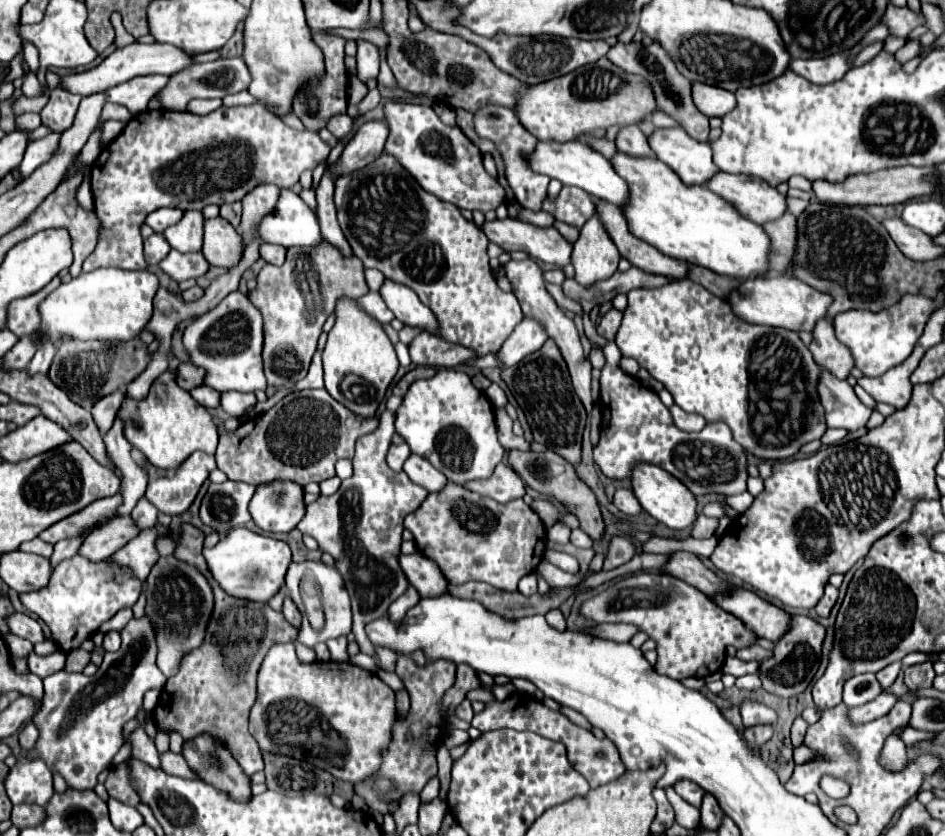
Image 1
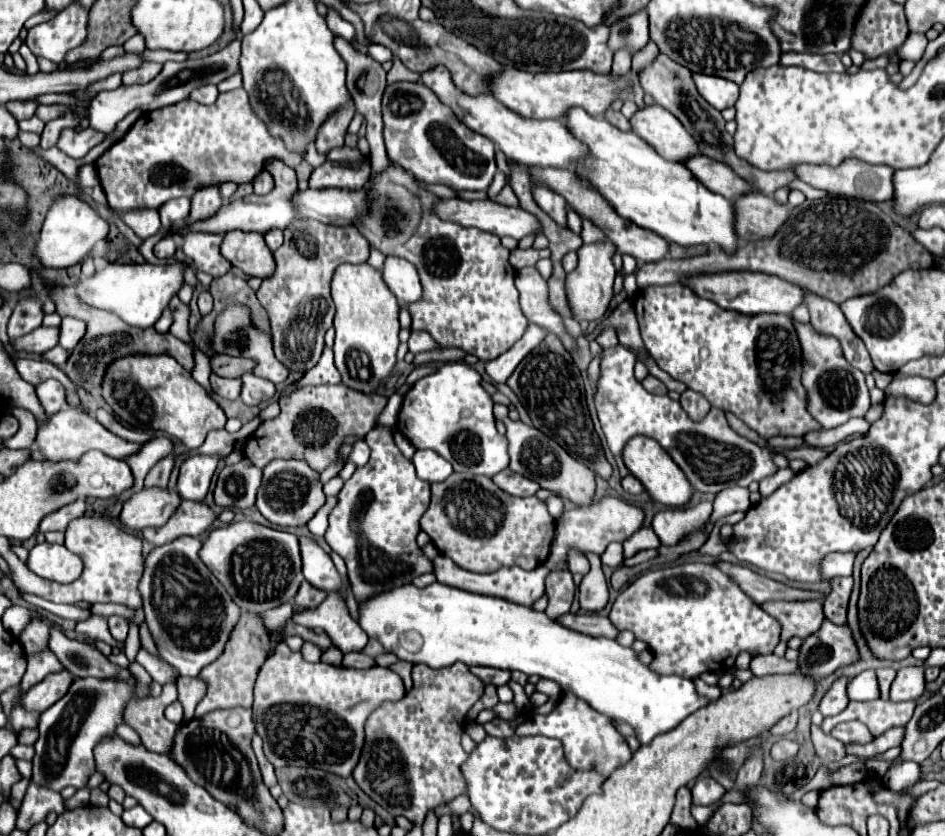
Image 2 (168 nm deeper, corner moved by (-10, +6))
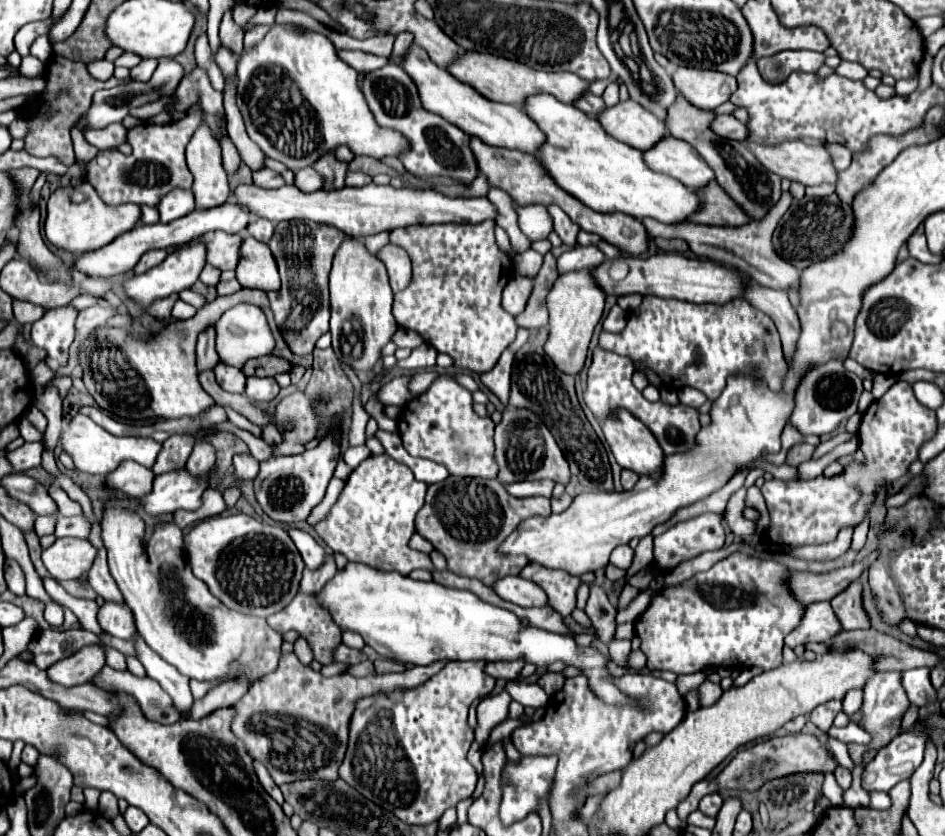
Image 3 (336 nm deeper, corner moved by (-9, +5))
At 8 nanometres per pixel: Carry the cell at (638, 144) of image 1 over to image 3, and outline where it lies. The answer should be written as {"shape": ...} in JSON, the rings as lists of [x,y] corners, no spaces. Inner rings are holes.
{"shape":[[[590,91],[582,93],[582,97],[578,97],[578,101],[574,101],[574,105],[576,105],[580,111],[584,111],[586,115],[590,115],[590,117],[596,117],[596,115],[606,107],[604,101],[602,101],[602,97],[596,97],[596,95],[590,93]]]}

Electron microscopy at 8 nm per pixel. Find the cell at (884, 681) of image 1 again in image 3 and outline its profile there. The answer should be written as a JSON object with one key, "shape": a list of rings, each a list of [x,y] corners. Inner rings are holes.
{"shape":[[[890,671],[890,673],[874,673],[868,681],[870,685],[864,687],[864,701],[862,701],[862,721],[858,721],[858,725],[862,729],[866,729],[872,737],[872,741],[868,745],[858,745],[858,743],[848,743],[848,753],[852,757],[852,761],[856,765],[860,765],[864,761],[864,755],[868,751],[878,751],[884,745],[888,745],[896,735],[904,733],[902,729],[902,717],[910,705],[906,691],[902,689],[902,675],[898,671]]]}

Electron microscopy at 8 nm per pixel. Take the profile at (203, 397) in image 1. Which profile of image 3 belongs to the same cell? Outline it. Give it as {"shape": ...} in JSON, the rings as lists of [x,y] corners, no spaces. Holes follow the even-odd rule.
{"shape":[[[218,363],[216,369],[216,381],[218,385],[224,389],[224,391],[230,391],[230,393],[244,393],[244,385],[246,385],[246,375],[236,369],[236,367],[228,367],[224,363]]]}

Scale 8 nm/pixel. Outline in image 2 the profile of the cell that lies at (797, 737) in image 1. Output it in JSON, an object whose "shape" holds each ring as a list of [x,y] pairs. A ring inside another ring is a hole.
{"shape":[[[815,724],[811,726],[811,742],[823,762],[837,762],[845,756],[845,744],[835,740],[833,736],[825,736],[823,730]]]}

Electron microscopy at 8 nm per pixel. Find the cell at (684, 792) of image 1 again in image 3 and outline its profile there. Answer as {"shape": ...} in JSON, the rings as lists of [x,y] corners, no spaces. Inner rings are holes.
{"shape":[[[712,793],[712,795],[706,795],[702,801],[700,801],[700,811],[704,815],[710,815],[710,817],[716,817],[718,815],[718,809],[722,807],[722,797],[718,793]]]}

